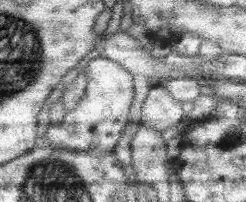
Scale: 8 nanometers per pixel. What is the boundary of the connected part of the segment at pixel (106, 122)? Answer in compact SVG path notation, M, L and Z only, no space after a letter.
M92 56L82 70L90 78L86 96L80 100L74 112L66 112L62 124L50 124L44 142L38 142L38 148L56 146L72 152L90 154L96 158L104 154L114 154L114 146L118 144L122 130L126 128L126 124L130 124L132 104L136 98L136 74L132 74L118 62L98 56Z

